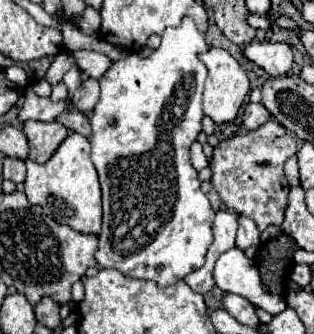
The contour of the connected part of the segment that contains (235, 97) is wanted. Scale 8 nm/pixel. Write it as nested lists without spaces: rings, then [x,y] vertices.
[[[211,47],[209,51],[201,53],[199,59],[209,69],[209,75],[207,75],[207,81],[205,81],[205,91],[203,91],[203,113],[207,117],[211,117],[215,125],[235,121],[235,117],[237,117],[237,113],[239,113],[239,109],[245,101],[245,95],[251,89],[247,73],[241,69],[241,65],[225,49],[219,49],[219,47]]]

